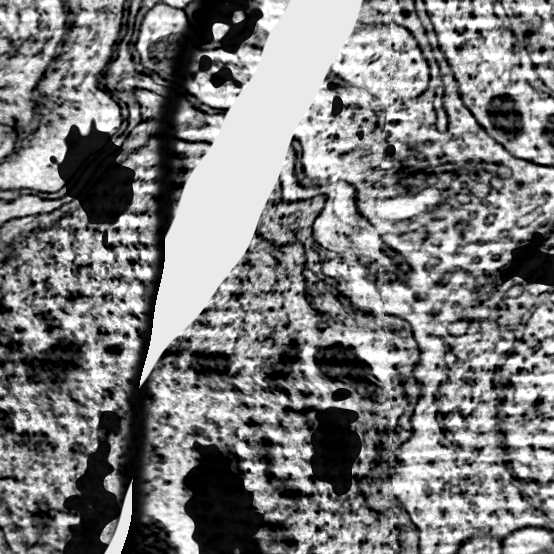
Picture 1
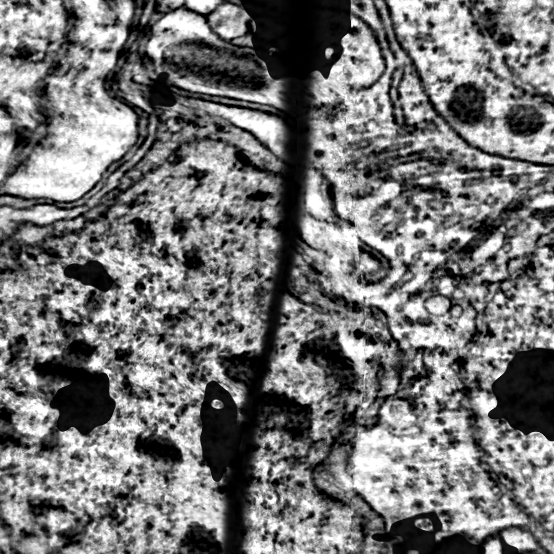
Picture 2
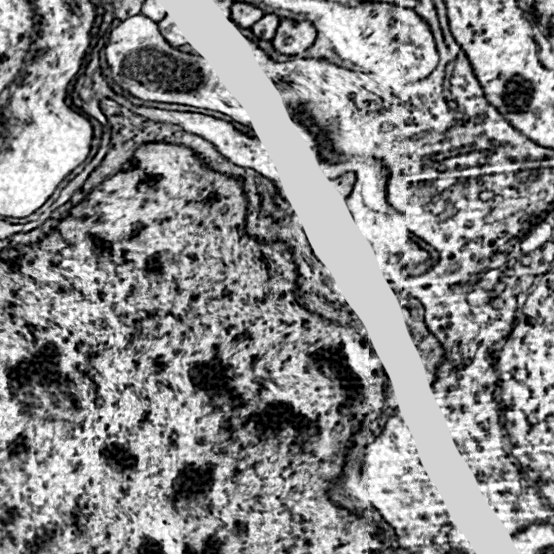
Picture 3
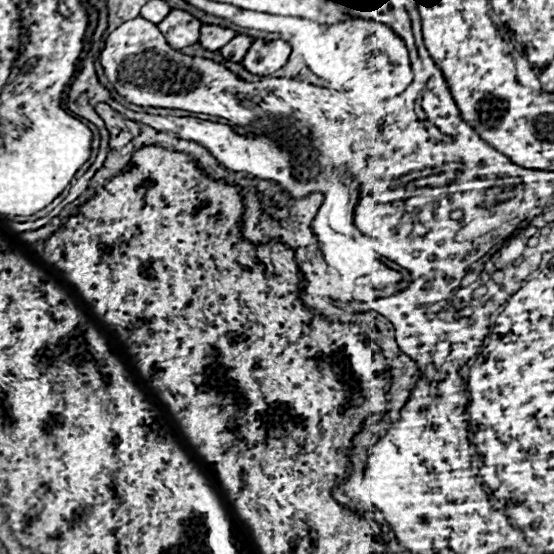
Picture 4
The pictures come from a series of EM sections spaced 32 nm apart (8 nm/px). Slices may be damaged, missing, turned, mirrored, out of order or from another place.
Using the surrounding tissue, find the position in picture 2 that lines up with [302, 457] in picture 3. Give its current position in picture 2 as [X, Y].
[291, 443]

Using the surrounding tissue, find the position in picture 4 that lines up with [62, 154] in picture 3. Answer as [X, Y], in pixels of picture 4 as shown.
[68, 153]

